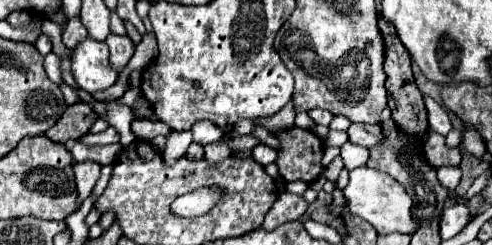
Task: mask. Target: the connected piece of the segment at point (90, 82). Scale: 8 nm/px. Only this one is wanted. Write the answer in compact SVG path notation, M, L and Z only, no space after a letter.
M86 37L72 49L72 77L80 89L94 93L116 83L116 73L108 65L108 45Z

